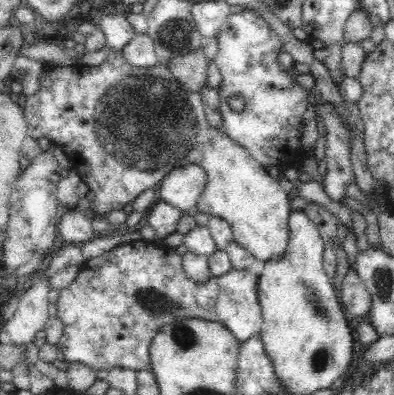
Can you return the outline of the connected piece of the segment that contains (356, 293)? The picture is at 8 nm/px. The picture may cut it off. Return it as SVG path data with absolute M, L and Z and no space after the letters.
M352 267L344 277L340 288L342 292L340 299L347 316L360 317L365 320L368 313L370 313L372 300L364 282L360 280L360 277Z

